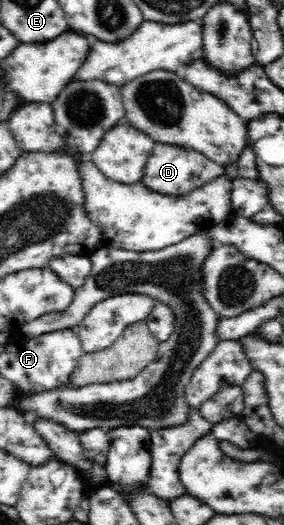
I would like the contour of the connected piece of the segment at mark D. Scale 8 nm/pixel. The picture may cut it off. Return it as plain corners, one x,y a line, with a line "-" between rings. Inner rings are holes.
156,143
147,161
142,183
150,191
165,195
181,195
203,188
213,179
224,176
224,167
190,148

